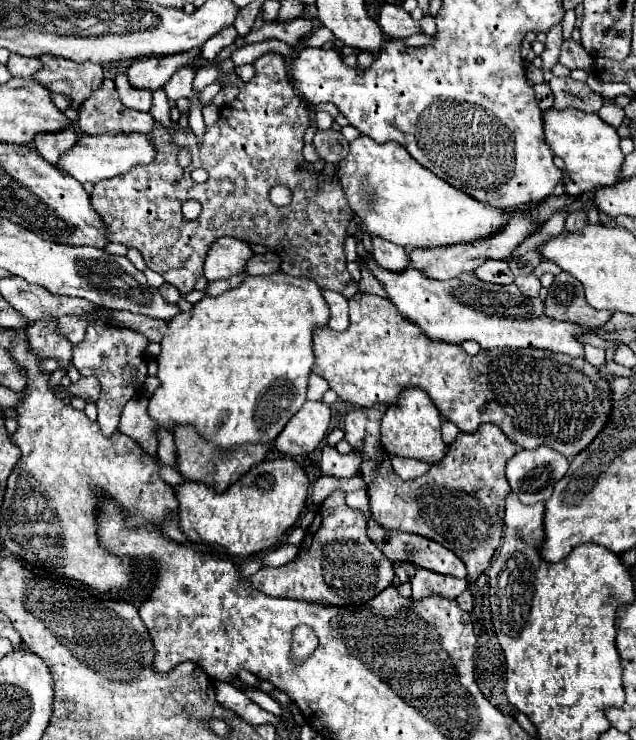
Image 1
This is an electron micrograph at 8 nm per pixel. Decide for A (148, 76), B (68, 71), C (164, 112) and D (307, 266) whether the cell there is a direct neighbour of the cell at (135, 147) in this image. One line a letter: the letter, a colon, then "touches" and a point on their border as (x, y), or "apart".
A: apart
B: apart
C: apart
D: touches (152, 162)

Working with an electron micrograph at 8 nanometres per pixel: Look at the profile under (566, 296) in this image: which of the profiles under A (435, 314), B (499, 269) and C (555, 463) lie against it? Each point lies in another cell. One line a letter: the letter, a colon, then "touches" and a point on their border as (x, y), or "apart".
A: touches (565, 320)
B: apart
C: apart

